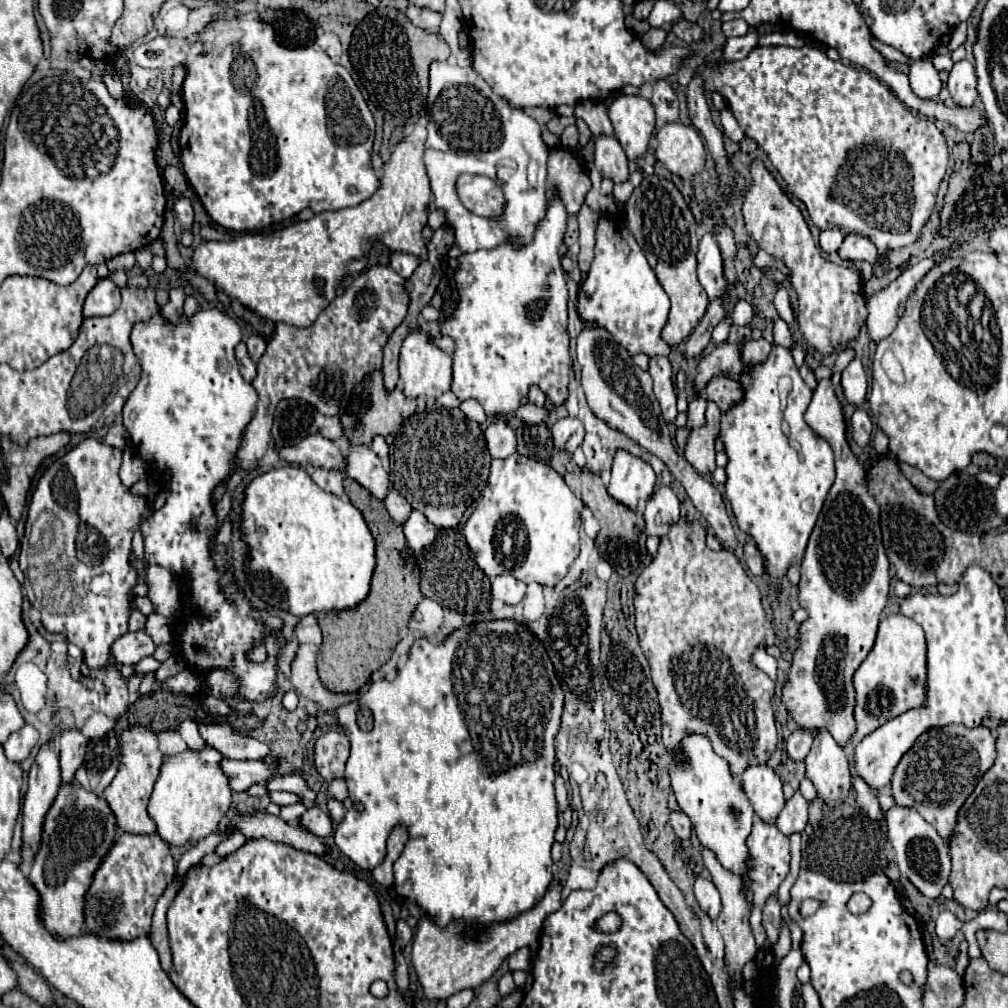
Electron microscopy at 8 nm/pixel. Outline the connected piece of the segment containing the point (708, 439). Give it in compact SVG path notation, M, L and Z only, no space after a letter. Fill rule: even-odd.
M708 404L706 426L692 430L688 436L684 458L698 474L712 474L716 468L714 440L718 432L714 432L714 428L718 428L718 420L720 420L720 408L716 404Z

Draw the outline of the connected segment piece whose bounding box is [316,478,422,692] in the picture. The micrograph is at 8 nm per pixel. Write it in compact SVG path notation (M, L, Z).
M346 478L344 490L350 502L362 512L376 540L376 568L370 594L356 608L316 614L324 636L318 652L318 674L332 692L358 692L368 682L370 674L388 662L400 630L406 628L416 604L422 600L422 592L418 588L420 570L414 566L412 554L406 552L408 544L402 534L402 526L390 518L386 506L378 498L374 498L356 480Z

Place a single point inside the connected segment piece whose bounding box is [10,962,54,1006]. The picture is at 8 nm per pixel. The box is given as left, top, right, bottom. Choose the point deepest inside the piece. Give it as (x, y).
(31, 982)

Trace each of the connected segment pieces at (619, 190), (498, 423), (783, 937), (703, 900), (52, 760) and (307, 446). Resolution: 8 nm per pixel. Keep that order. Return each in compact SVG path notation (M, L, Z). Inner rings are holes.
M636 170L630 173L629 178L625 182L614 185L612 195L619 202L626 203L634 188L638 187L640 184L640 174L638 170Z
M492 418L484 428L484 436L492 458L508 458L516 452L516 436L506 418Z
M782 920L782 930L780 930L780 938L778 942L772 946L772 954L774 954L774 962L778 964L786 954L790 952L790 928L788 922Z
M698 876L696 884L694 884L694 894L696 894L696 900L698 900L702 912L714 920L722 910L722 902L720 902L720 892L712 884L712 880Z
M46 742L40 746L36 760L28 774L28 792L22 804L24 818L24 858L32 860L38 850L38 840L42 834L42 820L54 802L54 796L60 788L60 762L54 750L54 742Z
M320 434L308 436L294 446L276 446L276 452L282 460L290 464L300 464L300 466L312 464L312 466L338 468L338 470L346 466L346 462L342 460L342 452L336 448L336 444Z

